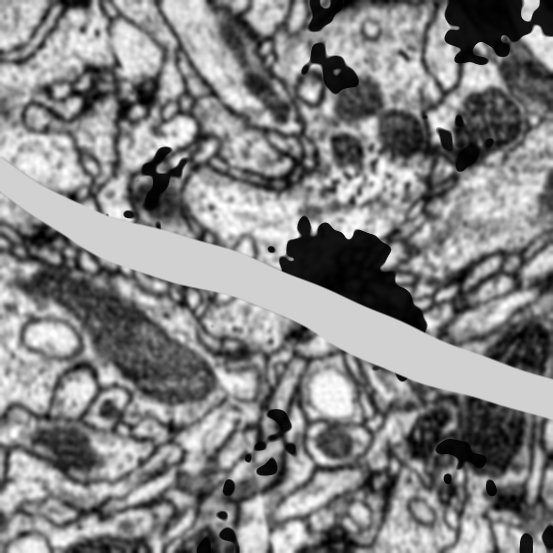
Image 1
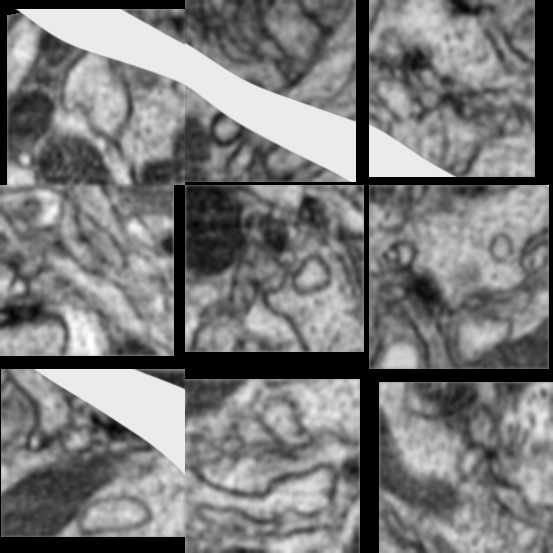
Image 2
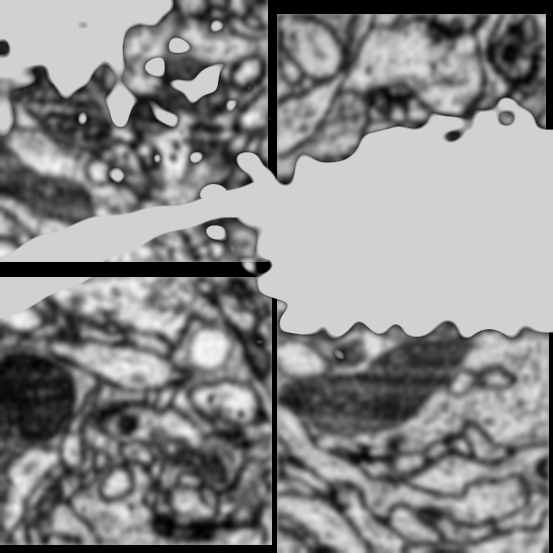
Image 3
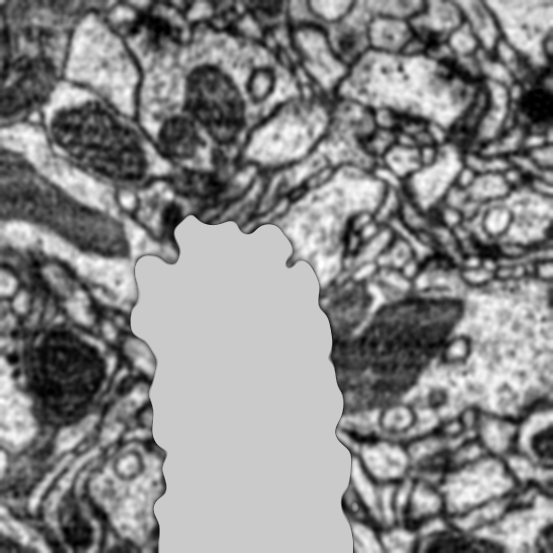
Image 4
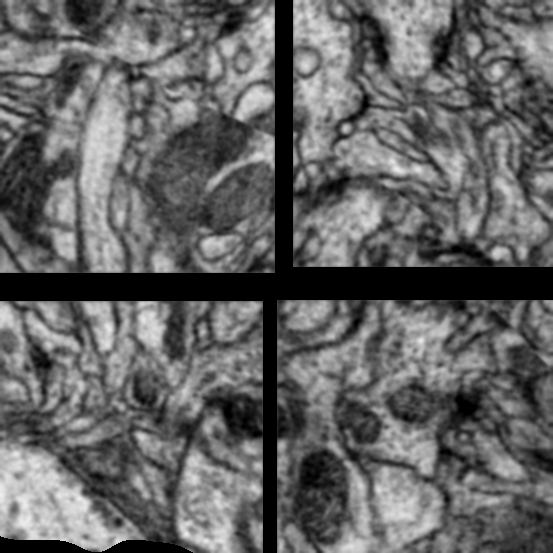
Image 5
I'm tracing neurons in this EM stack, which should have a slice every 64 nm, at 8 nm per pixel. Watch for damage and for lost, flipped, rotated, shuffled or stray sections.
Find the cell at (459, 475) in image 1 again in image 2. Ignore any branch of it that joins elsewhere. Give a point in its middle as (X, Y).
(242, 309)

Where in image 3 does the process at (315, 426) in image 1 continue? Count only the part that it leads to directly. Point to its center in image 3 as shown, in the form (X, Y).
(238, 404)

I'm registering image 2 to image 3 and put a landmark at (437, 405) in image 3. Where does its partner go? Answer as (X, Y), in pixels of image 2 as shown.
(248, 396)

